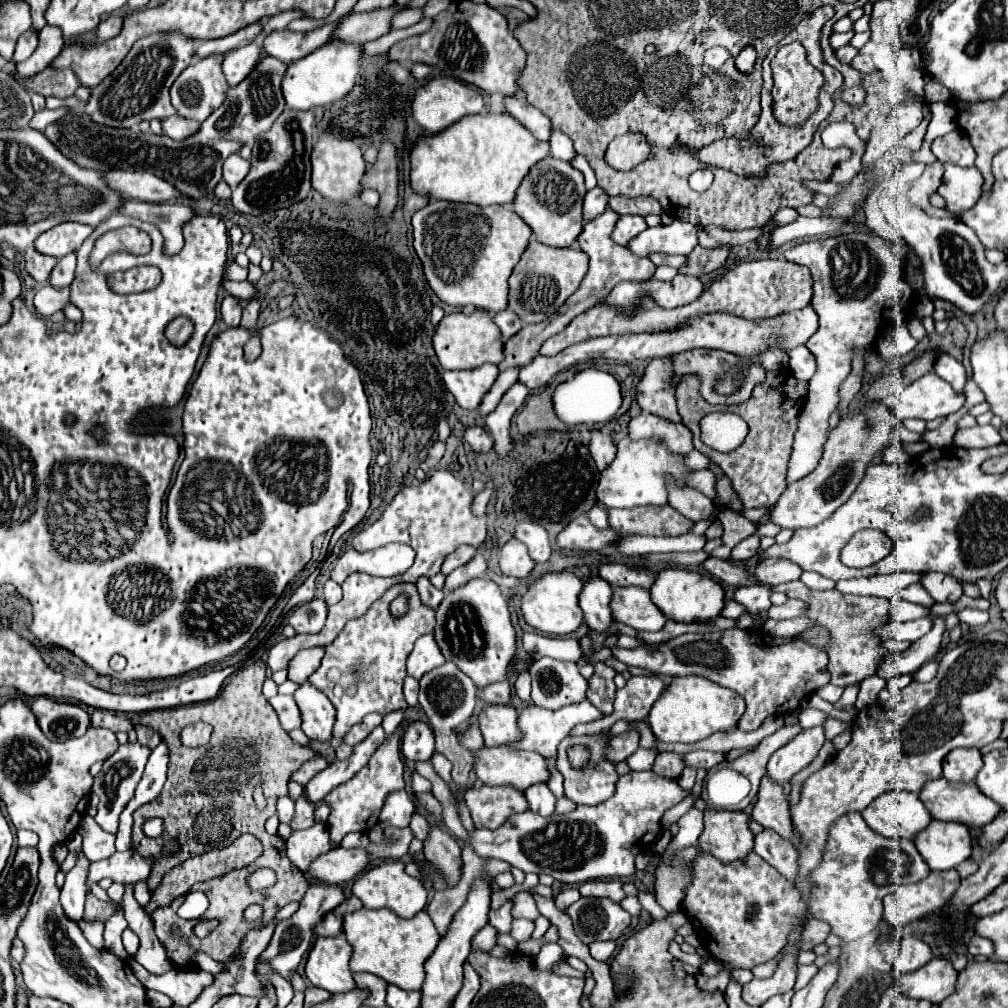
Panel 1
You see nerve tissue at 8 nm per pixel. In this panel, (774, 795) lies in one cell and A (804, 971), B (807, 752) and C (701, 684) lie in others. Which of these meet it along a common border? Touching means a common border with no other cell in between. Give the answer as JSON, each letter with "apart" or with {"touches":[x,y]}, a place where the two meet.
{"A":"apart","B":{"touches":[772,779]},"C":"apart"}

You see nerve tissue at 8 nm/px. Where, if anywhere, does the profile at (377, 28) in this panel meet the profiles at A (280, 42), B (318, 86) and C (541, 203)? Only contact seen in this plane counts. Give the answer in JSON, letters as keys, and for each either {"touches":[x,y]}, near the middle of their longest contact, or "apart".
{"A":{"touches":[333,32]},"B":{"touches":[343,42]},"C":"apart"}

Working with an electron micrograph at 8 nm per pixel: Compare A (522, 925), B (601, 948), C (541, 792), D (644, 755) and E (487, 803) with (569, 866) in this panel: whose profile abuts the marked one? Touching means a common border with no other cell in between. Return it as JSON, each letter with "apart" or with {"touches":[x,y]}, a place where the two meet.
{"A":"apart","B":"apart","C":{"touches":[540,814]},"D":{"touches":[641,770]},"E":{"touches":[502,823]}}

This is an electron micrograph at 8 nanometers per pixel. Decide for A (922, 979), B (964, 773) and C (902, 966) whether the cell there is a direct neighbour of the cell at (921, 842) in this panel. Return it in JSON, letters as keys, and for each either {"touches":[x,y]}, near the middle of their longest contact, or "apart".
{"A":"apart","B":"apart","C":"apart"}

